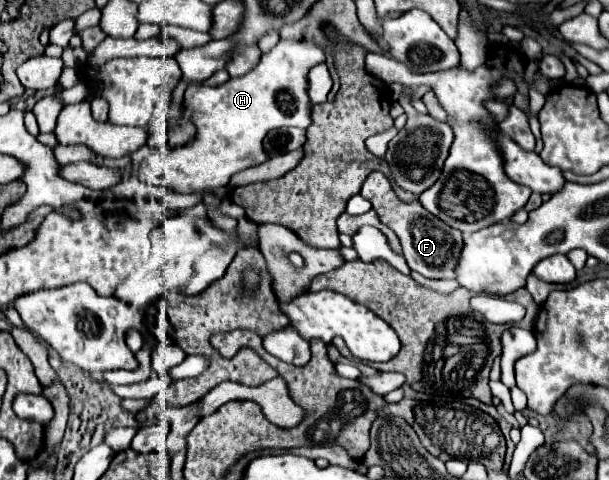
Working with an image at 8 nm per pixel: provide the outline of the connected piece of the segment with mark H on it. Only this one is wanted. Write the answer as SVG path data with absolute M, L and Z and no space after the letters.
M279 40L271 52L261 56L249 74L231 78L221 86L197 86L195 92L185 92L183 106L185 112L191 108L191 120L197 128L193 140L147 156L137 178L151 186L191 194L225 186L233 174L265 162L267 154L261 142L269 130L283 126L307 128L311 124L305 76L311 66L321 62L325 62L325 52L319 46Z

